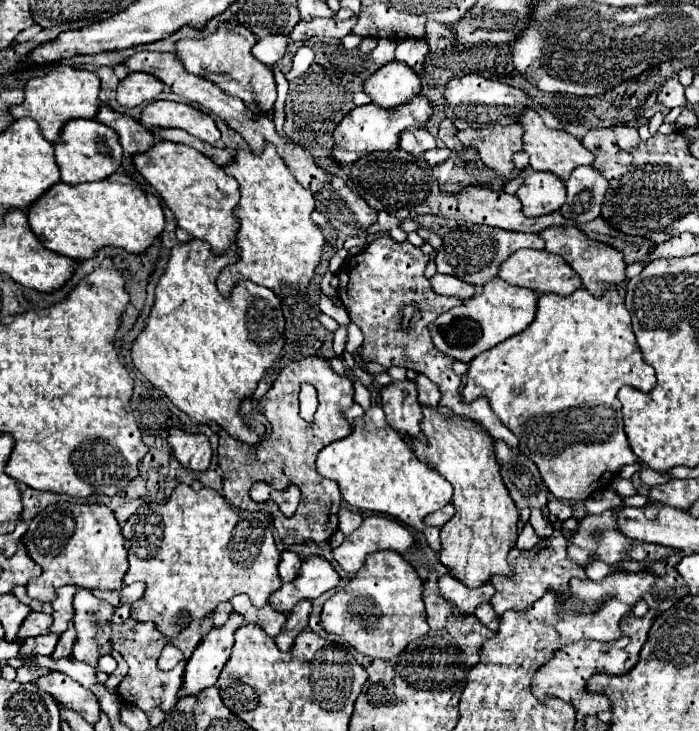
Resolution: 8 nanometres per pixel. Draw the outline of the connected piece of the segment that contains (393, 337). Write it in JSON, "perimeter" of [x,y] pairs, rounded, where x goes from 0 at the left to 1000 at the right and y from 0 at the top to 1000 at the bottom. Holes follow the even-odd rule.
{"perimeter":[[[544,324],[544,327],[532,330],[518,346],[492,357],[486,371],[481,373],[484,406],[486,406],[489,417],[495,420],[504,442],[509,442],[521,456],[515,488],[524,497],[535,494],[549,502],[569,499],[569,502],[589,505],[595,510],[609,513],[629,529],[629,538],[632,538],[629,554],[647,560],[655,568],[684,573],[687,579],[692,579],[692,584],[698,584],[698,590],[707,601],[721,601],[721,606],[727,606],[727,611],[741,617],[741,598],[704,565],[698,546],[681,546],[675,551],[664,551],[664,546],[658,546],[661,521],[647,508],[649,491],[635,486],[632,480],[624,480],[624,472],[618,469],[612,442],[621,439],[624,434],[629,434],[632,428],[644,425],[647,420],[658,417],[661,409],[632,406],[632,404],[621,401],[621,395],[615,393],[615,384],[607,379],[609,363],[612,363],[612,349],[604,349],[604,343],[598,338],[587,335],[584,330],[567,332],[558,324]],[[587,415],[598,417],[598,423],[604,428],[601,442],[592,445],[589,450],[578,446],[577,434],[571,425],[575,417],[587,417]]]}

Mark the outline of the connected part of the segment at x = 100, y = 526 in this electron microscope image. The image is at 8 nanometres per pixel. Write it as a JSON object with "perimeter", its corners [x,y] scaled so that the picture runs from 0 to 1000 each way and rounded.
{"perimeter":[[[100,685],[74,688],[46,710],[40,726],[31,735],[31,743],[37,746],[43,762],[60,776],[60,787],[43,792],[37,800],[40,814],[46,819],[74,822],[80,817],[77,808],[89,800],[112,800],[120,806],[166,806],[166,808],[177,800],[177,787],[183,778],[183,756],[163,699],[157,699],[149,688],[129,688],[129,691]]]}

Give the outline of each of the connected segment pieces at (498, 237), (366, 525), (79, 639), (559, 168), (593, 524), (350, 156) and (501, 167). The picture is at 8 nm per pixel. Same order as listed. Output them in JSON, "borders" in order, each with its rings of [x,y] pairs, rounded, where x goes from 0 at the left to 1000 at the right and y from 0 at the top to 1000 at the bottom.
{"borders":[[[[664,308],[649,311],[649,313],[638,316],[632,330],[635,330],[632,341],[624,346],[627,373],[649,376],[675,390],[695,390],[698,384],[704,384],[712,376],[712,365],[718,363],[718,357],[724,357],[735,343],[741,343],[747,338],[778,341],[778,330],[764,319],[715,316],[715,313],[698,311],[698,308],[678,308],[672,313]]],[[[532,705],[478,751],[478,765],[495,784],[509,784],[521,773],[521,762],[535,754],[561,751],[581,756],[587,748],[592,748],[592,735],[578,718],[567,710]]],[[[112,806],[106,814],[106,858],[109,880],[103,896],[132,912],[137,912],[140,899],[155,896],[157,885],[157,850],[163,830],[132,814],[132,808]]],[[[761,149],[753,152],[753,157],[747,160],[747,174],[750,174],[750,207],[758,212],[758,228],[764,234],[787,234],[810,248],[821,228],[850,223],[850,212],[830,196],[830,190],[824,190],[807,176],[781,174],[767,152]]],[[[870,696],[870,699],[858,702],[858,705],[838,705],[835,710],[830,710],[830,713],[827,713],[827,724],[818,726],[815,735],[813,735],[813,765],[818,765],[821,770],[830,770],[833,776],[838,776],[838,773],[844,773],[844,770],[850,770],[850,767],[864,767],[864,770],[870,770],[870,773],[884,773],[884,770],[896,767],[901,748],[907,748],[907,746],[916,743],[916,740],[898,737],[898,735],[881,721],[881,715],[878,715],[878,705],[881,705],[881,702],[884,702],[884,696]]],[[[595,130],[584,141],[575,141],[572,146],[564,149],[538,146],[538,141],[509,146],[486,166],[486,171],[478,179],[478,201],[475,201],[478,218],[484,223],[498,226],[535,207],[561,207],[569,201],[575,179],[589,174],[607,174],[615,166],[618,155],[621,155],[621,144],[607,130]]],[[[698,174],[698,176],[667,176],[655,179],[655,190],[667,201],[687,207],[695,228],[715,237],[721,245],[735,245],[741,237],[732,228],[732,212],[747,204],[747,174]]]]}

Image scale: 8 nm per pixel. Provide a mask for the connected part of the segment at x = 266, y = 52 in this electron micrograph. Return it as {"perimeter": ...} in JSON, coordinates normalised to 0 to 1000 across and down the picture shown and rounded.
{"perimeter":[[[383,48],[383,51],[369,53],[369,59],[361,64],[361,73],[372,86],[389,92],[403,81],[409,70],[409,59],[412,53],[406,48]]]}

